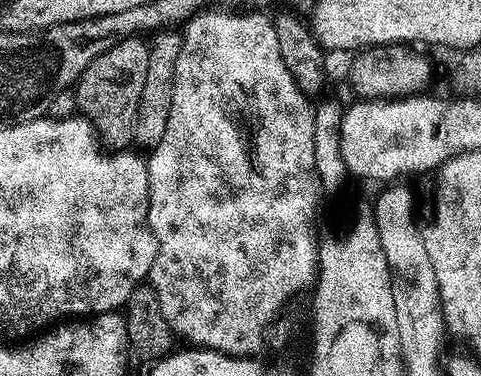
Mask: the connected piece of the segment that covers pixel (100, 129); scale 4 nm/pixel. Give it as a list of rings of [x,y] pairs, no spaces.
[[[137,35],[114,41],[110,49],[104,49],[82,71],[72,90],[76,112],[93,126],[106,150],[125,151],[133,145],[137,100],[139,91],[143,89],[143,74],[147,71],[148,50],[148,44]]]

